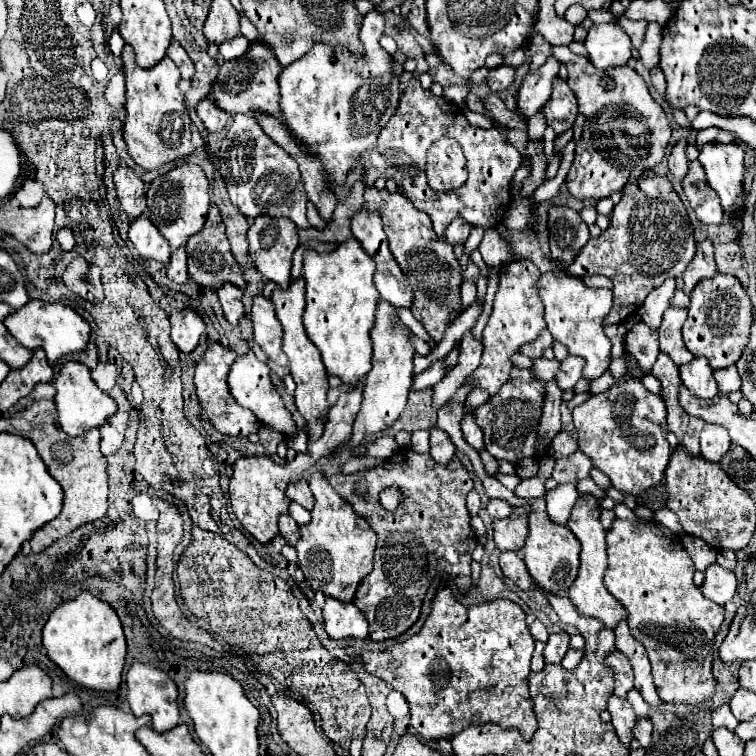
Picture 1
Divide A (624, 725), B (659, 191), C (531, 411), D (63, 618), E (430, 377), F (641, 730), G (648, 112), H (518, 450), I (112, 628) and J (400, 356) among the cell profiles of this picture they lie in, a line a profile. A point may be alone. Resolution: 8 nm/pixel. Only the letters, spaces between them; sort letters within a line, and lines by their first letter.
A
B
C H
D I
E
F
G
J

